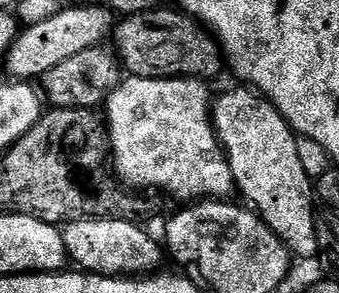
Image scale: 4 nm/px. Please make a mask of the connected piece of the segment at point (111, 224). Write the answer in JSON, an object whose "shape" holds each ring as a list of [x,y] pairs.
{"shape":[[[81,219],[65,224],[62,240],[66,246],[66,258],[75,268],[92,275],[111,277],[146,277],[157,272],[164,259],[164,247],[158,243],[138,223],[129,223],[126,219]]]}

